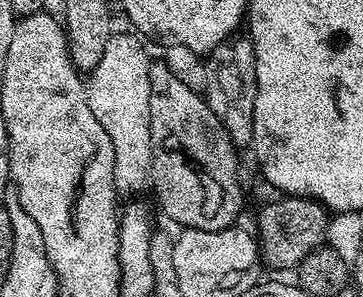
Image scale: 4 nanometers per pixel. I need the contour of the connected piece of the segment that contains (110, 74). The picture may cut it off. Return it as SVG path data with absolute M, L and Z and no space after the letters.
M109 38L103 51L103 59L87 77L89 106L95 119L103 123L107 135L111 135L115 147L115 171L118 190L146 188L153 168L153 148L151 147L151 57L141 50L138 38Z

